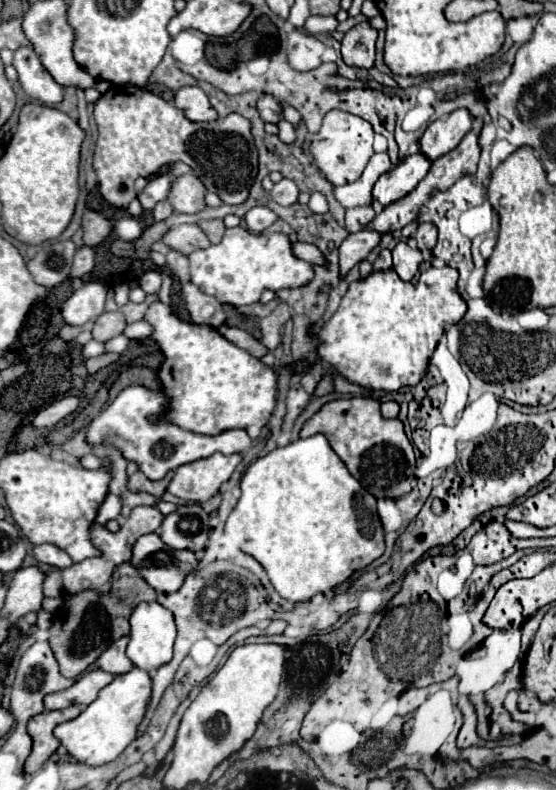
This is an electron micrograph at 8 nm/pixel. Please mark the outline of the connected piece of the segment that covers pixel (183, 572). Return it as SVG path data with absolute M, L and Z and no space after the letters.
M156 533L142 535L134 543L130 563L158 593L178 591L184 577L198 567L198 559L192 551L170 549Z

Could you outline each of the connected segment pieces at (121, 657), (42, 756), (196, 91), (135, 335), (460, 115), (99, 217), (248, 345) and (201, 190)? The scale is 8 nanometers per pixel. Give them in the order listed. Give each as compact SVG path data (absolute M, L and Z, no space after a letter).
M120 637L116 639L100 657L98 657L98 667L102 671L108 671L112 675L122 675L126 671L130 671L134 665L132 661L126 657L124 649L128 645L128 637Z
M70 705L66 709L60 711L42 711L38 715L34 715L34 719L28 721L28 733L32 737L32 753L28 755L26 763L24 763L24 773L36 773L40 769L40 765L58 749L58 739L52 735L54 727L58 723L70 721L74 717L80 715L80 707L78 705Z
M200 87L178 89L174 105L182 109L190 121L214 121L218 117L216 109L208 101L208 95Z
M136 321L136 323L130 323L122 333L124 333L128 339L146 339L146 337L150 337L152 327L150 327L146 321Z
M456 109L448 117L432 121L420 139L420 151L432 161L446 155L472 129L472 119L468 109Z
M86 211L84 217L82 217L82 229L84 229L84 245L96 247L110 233L112 225L110 225L110 221L102 213Z
M222 325L222 327L218 327L218 331L220 331L220 335L224 335L228 341L232 341L234 345L238 345L238 347L246 349L246 351L248 351L248 353L252 353L254 357L262 357L262 355L268 351L260 341L256 341L250 333L242 331L242 329Z
M180 175L174 179L168 201L178 213L198 213L204 209L206 187L196 175Z

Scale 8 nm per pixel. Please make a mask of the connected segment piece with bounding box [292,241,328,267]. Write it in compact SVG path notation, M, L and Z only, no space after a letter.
M298 241L298 243L294 243L292 245L293 253L302 261L308 261L308 263L312 263L312 265L328 265L328 261L326 261L326 257L324 257L324 253L316 247L316 245L312 245L312 243L302 243L302 241Z

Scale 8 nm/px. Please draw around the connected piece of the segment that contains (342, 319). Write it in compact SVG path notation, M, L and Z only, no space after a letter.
M430 267L420 273L416 287L410 281L398 279L394 269L372 271L368 277L350 283L342 305L332 315L332 319L324 325L310 327L310 333L316 339L318 359L330 363L346 381L370 391L398 391L402 387L414 387L424 377L444 327L458 323L466 313L466 301L458 295L456 281L458 271L452 267Z

